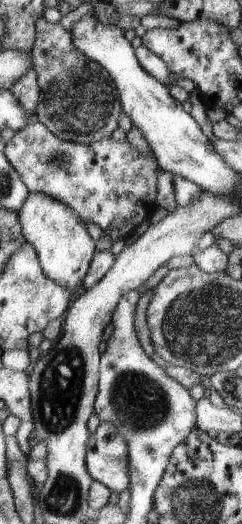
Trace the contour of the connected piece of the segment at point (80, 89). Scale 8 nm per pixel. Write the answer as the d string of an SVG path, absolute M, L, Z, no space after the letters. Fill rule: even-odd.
M45 17L35 22L36 38L33 48L30 50L33 68L37 75L37 82L41 96L39 104L35 108L35 119L44 124L57 138L64 141L73 141L83 144L91 144L102 138L109 138L119 127L119 115L121 114L121 102L119 92L115 88L115 81L107 74L105 68L101 68L98 62L89 60L73 46L73 38L70 31L60 23L49 23Z

